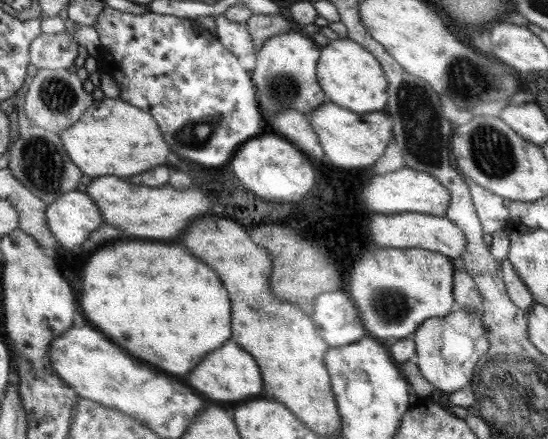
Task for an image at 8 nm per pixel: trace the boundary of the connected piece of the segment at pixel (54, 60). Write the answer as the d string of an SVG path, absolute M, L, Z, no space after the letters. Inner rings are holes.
M66 31L39 34L28 47L29 64L39 69L73 69L78 43Z

